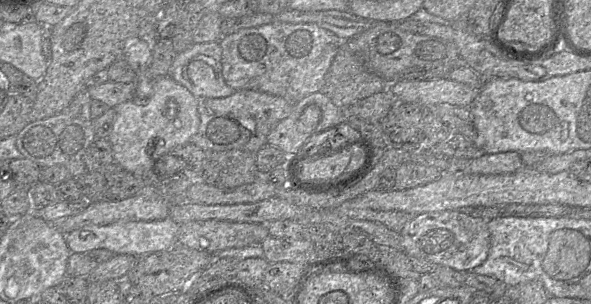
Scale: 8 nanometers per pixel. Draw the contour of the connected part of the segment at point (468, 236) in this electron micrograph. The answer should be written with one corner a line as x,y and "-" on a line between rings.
462,211
427,212
414,215
399,233
401,250
410,258
425,259
458,272
471,271
481,265
490,249
490,233
486,219

